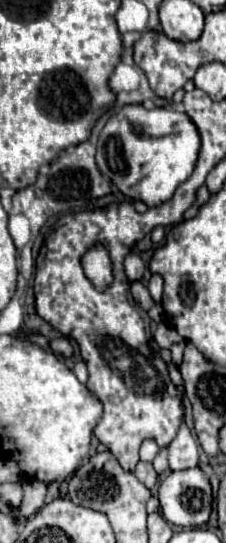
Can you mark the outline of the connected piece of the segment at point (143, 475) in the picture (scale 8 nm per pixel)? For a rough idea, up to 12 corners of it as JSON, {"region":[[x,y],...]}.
{"region":[[139,461],[135,475],[149,489],[157,483],[151,463]]}

